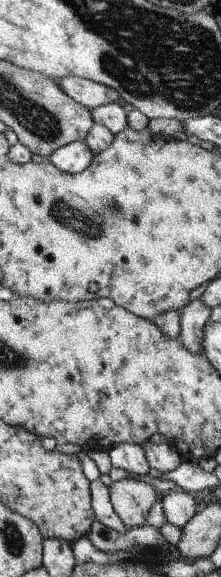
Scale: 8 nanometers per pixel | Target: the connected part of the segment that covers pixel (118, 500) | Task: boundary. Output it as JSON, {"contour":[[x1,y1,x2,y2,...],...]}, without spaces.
{"contour":[[128,477,113,482,109,491,114,512,128,529,146,525,146,515,158,499,158,493,150,485]]}

